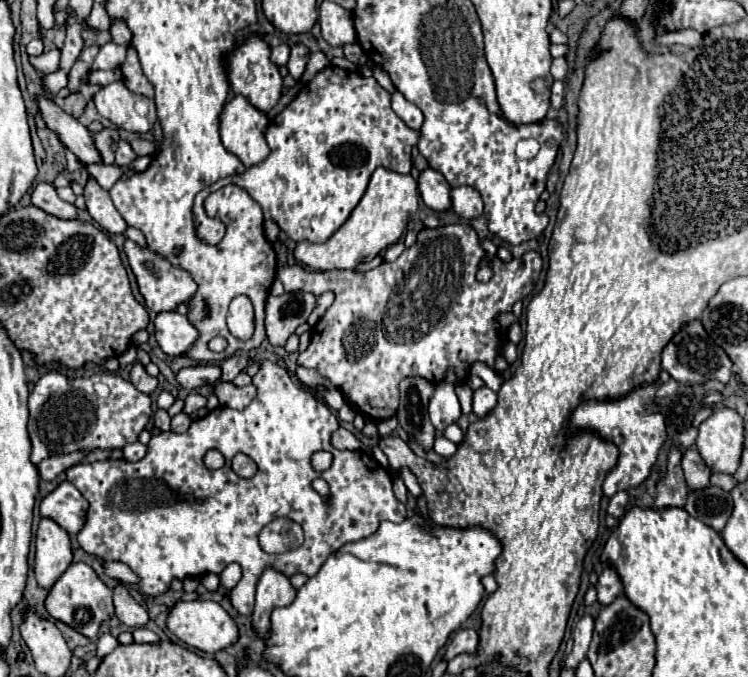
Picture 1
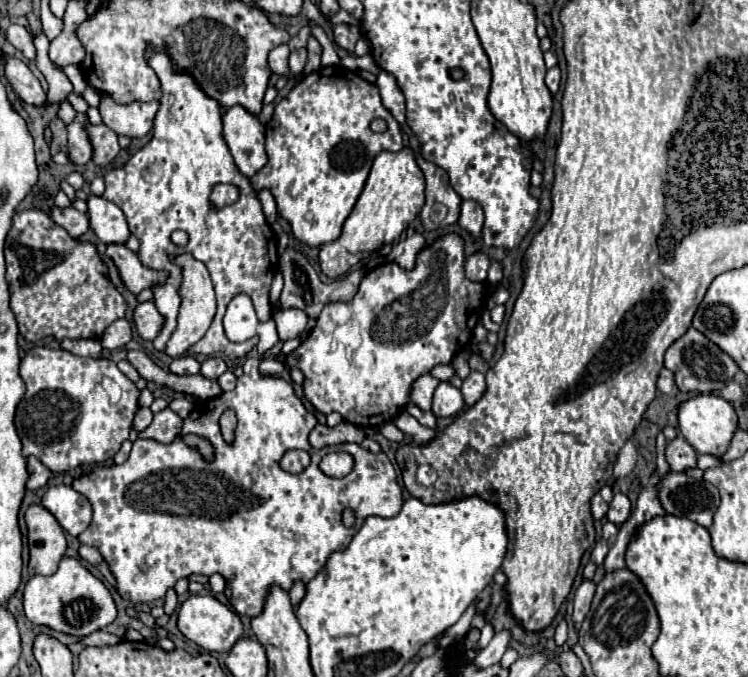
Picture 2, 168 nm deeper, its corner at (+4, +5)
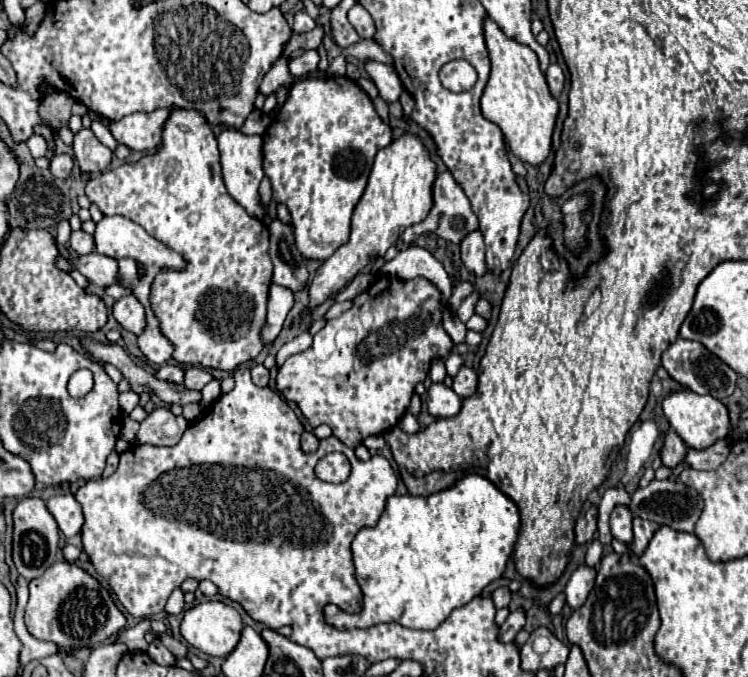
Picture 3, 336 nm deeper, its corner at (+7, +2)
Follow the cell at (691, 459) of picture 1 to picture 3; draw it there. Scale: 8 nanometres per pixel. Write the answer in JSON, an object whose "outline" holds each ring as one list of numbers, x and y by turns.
{"outline":[[668,430,668,432,666,432,666,438,664,438,664,446,662,446,662,450,660,450,662,464,668,466,668,468,678,466,678,464,684,460,684,450,688,450,688,448,686,448,686,444,682,442,682,438,680,438,676,432]]}

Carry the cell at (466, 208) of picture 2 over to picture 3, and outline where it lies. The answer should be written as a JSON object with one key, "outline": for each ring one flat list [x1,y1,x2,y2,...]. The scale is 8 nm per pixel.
{"outline":[[480,230,468,234,468,238,464,238,460,246,462,246,462,262,468,268,468,272,474,276,484,276,488,268,484,262,484,238]]}

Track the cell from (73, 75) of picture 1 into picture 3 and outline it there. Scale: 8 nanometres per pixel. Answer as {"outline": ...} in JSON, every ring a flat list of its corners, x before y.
{"outline":[[60,154,60,156,54,156,50,160,50,172,56,178,66,178,70,174,72,166,74,166,74,162,72,162,72,158,68,154]]}

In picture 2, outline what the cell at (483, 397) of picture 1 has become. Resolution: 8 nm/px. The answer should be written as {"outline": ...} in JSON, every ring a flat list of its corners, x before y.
{"outline":[[473,371,465,381,463,381,463,387,461,387,461,393,463,393,463,401,467,407,475,405,483,393,487,391,487,385,485,385,485,375,481,375,479,371]]}

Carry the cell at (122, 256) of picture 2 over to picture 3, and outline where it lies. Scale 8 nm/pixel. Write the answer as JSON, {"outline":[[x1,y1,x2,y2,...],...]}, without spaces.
{"outline":[[92,252,88,256,74,256,74,260,66,260,62,254,58,254,56,266,60,270,64,270,64,272,78,270,80,274,84,274,96,286,114,284,116,282,116,274,118,274,116,262,112,262,112,258,104,258,104,256,96,254,96,252]]}

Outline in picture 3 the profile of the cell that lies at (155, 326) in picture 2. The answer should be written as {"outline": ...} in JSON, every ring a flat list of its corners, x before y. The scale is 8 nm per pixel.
{"outline":[[132,294,122,296,114,302,112,316,122,328,134,334,140,334,140,330,144,330,144,308,140,306,140,302,136,302,136,298,132,298]]}

